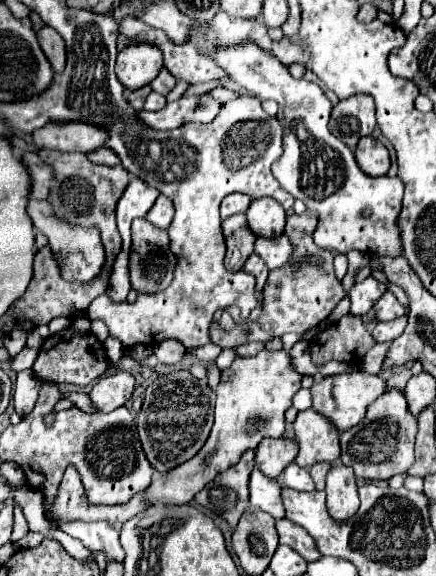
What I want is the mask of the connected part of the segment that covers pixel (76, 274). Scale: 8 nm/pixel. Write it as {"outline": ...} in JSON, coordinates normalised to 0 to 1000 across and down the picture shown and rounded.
{"outline":[[[69,344],[60,365],[64,365],[64,375],[73,378],[78,392],[110,410],[110,420],[115,420],[115,427],[124,434],[128,451],[138,451],[142,479],[151,486],[188,486],[188,490],[202,490],[202,486],[211,486],[229,472],[229,462],[239,458],[239,431],[234,431],[225,399],[216,399],[216,396],[211,399],[165,396],[165,392],[128,382],[115,354],[110,351],[96,351],[96,347],[73,347]]]}

